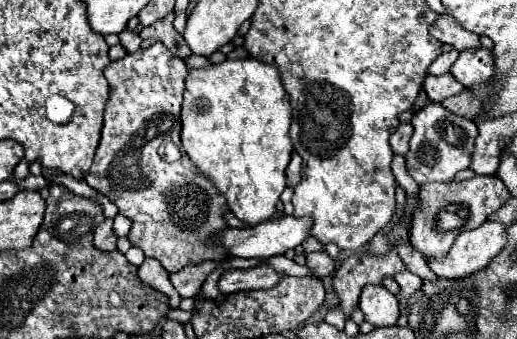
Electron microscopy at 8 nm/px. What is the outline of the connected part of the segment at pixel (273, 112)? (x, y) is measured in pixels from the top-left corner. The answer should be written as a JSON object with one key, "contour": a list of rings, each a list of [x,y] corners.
{"contour":[[[255,58],[225,60],[223,64],[213,64],[209,68],[199,68],[199,70],[191,68],[187,78],[185,78],[185,94],[183,94],[183,106],[181,106],[181,146],[183,146],[185,154],[189,156],[189,160],[195,164],[195,168],[213,182],[213,186],[217,188],[219,194],[225,196],[229,210],[241,222],[245,222],[247,226],[257,226],[257,224],[261,224],[265,220],[271,220],[273,214],[277,212],[275,204],[279,202],[279,196],[281,196],[281,192],[287,186],[287,182],[285,182],[285,168],[287,168],[291,152],[293,152],[293,144],[289,140],[289,124],[291,124],[291,106],[289,106],[289,98],[287,98],[287,94],[283,90],[283,84],[279,80],[277,68],[267,66],[267,64],[263,64],[263,62],[255,60]]]}

